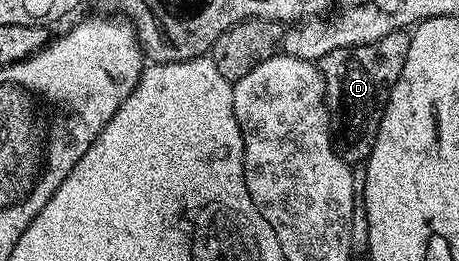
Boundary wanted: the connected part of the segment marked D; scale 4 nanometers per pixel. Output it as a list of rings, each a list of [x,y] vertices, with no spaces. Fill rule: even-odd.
[[[408,30],[392,31],[387,33],[387,37],[379,37],[379,41],[367,45],[331,49],[331,53],[319,60],[333,146],[350,165],[364,164],[373,152],[389,94],[395,81],[399,81],[403,61],[407,61],[409,36]]]

